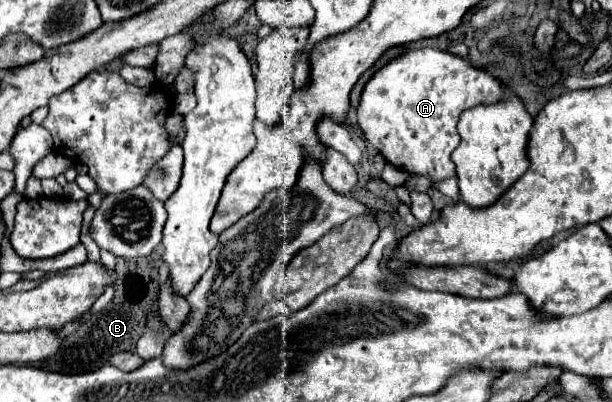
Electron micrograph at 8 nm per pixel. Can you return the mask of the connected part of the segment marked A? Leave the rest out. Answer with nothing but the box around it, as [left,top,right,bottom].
[357,48,503,184]

